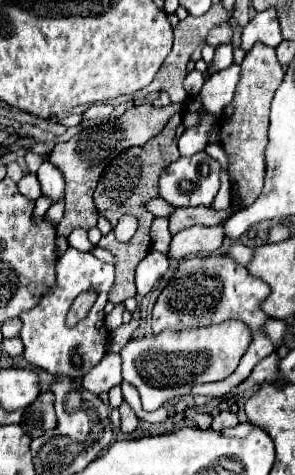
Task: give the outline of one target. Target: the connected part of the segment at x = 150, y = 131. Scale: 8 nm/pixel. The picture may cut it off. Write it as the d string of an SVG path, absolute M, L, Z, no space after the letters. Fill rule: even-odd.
M151 104L133 106L117 120L109 120L109 122L103 122L103 124L93 126L93 128L91 126L83 128L69 142L55 144L55 148L49 154L49 160L51 160L51 164L55 164L63 172L65 182L67 182L65 214L63 214L63 220L59 222L59 226L57 226L59 234L69 236L69 232L73 228L89 230L97 224L99 214L97 214L97 208L93 204L93 190L99 182L99 176L101 176L105 164L109 160L113 160L119 152L123 152L131 146L143 146L147 140L157 136L175 112L185 112L185 104L169 104L165 108L155 108Z

